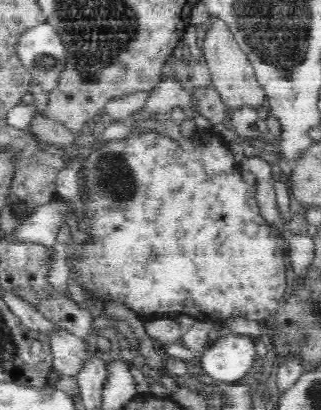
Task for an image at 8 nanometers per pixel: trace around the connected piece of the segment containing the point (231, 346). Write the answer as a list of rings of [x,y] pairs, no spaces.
[[[248,335],[220,336],[204,347],[201,369],[220,385],[239,381],[255,364],[256,344],[257,339]]]

